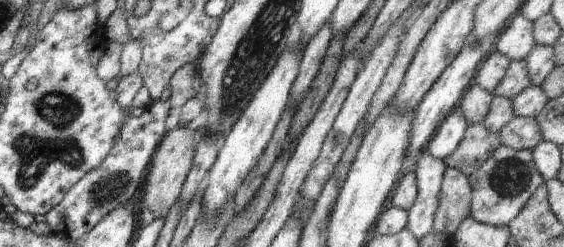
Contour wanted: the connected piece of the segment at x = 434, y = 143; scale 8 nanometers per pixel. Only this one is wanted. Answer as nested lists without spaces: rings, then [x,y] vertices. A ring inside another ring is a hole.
[[[458,106],[450,112],[444,121],[438,125],[437,130],[428,143],[428,153],[436,159],[444,160],[458,147],[464,139],[469,123],[464,119],[461,108]]]

